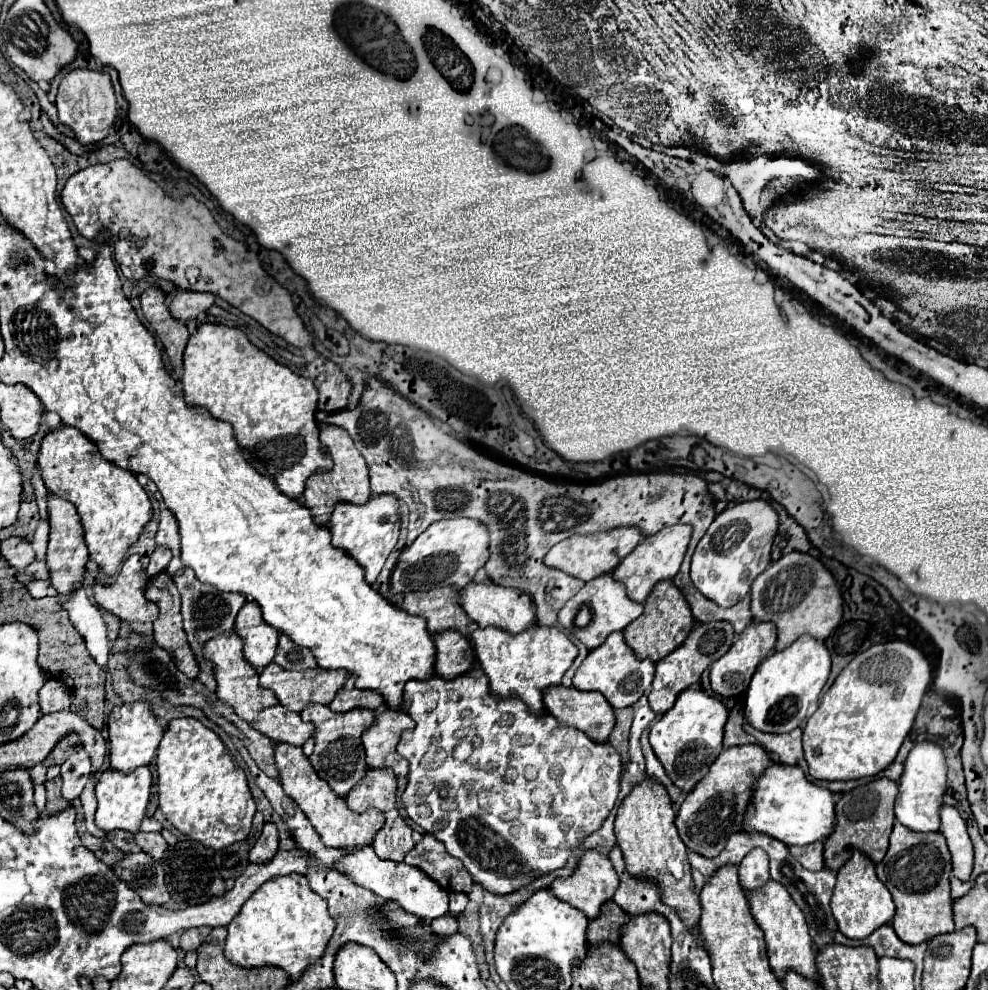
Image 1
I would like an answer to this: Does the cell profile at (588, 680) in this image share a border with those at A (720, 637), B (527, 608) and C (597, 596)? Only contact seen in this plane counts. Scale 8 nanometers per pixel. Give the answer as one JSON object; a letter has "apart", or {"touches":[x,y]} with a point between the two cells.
{"A":{"touches":[653,678]},"B":"apart","C":{"touches":[605,640]}}

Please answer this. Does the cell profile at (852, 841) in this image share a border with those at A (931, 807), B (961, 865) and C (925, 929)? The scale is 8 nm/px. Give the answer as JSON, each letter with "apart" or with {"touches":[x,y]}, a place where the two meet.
{"A":{"touches":[895,799]},"B":"apart","C":{"touches":[888,844]}}

